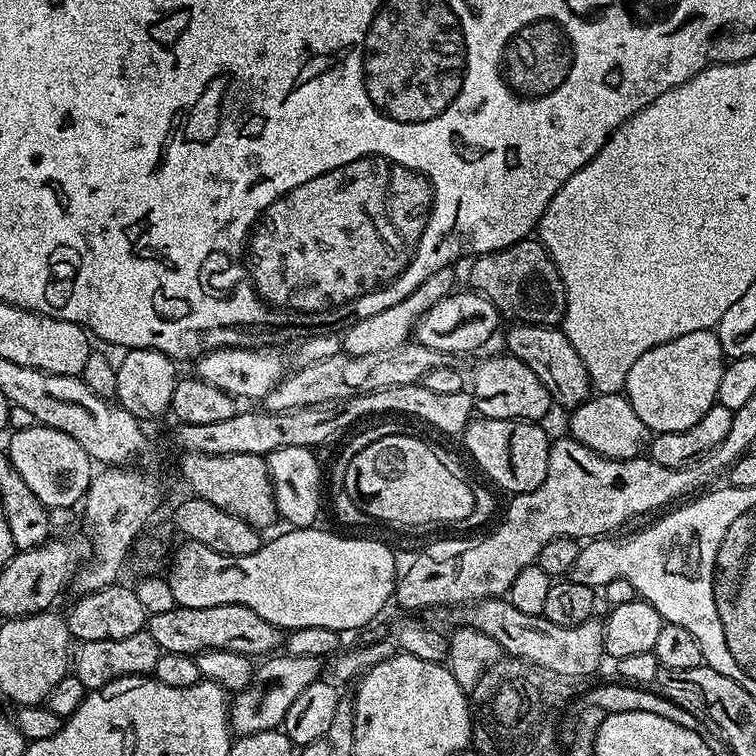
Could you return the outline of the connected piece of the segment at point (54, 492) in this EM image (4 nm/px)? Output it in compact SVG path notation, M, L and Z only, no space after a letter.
M37 426L12 432L9 437L6 451L10 462L45 507L49 510L72 508L83 501L94 475L94 461L70 434Z

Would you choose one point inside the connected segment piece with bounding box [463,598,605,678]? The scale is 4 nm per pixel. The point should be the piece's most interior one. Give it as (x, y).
(576, 651)

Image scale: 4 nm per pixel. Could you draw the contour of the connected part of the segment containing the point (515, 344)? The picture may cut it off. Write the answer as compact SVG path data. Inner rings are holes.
M513 323L512 328L505 334L504 340L508 343L507 355L518 358L534 374L538 374L538 382L546 386L546 390L552 395L553 401L560 404L565 410L573 410L590 396L593 391L592 381L588 379L588 371L578 358L578 350L570 346L570 338L559 327L547 324L522 324Z

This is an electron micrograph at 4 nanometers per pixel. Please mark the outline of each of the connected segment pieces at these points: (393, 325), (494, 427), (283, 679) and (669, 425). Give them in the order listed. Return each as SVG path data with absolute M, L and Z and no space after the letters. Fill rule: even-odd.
M455 267L438 270L434 274L430 274L430 278L426 278L426 282L422 282L422 286L418 286L418 290L414 290L414 294L410 294L406 298L402 298L402 302L390 306L390 310L382 310L382 314L374 314L370 318L362 318L355 324L347 325L346 331L343 333L343 335L345 334L344 344L342 344L343 351L350 356L362 356L394 350L398 346L409 343L410 337L415 333L416 326L423 316L438 302L442 302L442 298L452 295L457 287L456 271Z
M476 418L464 429L462 441L468 447L472 460L508 494L529 492L546 478L550 436L531 420L503 420L502 418Z
M288 653L267 657L253 673L249 687L237 693L229 705L229 727L236 736L260 733L281 727L290 705L305 690L323 675L323 659Z
M715 331L682 334L682 338L674 338L665 344L654 346L630 366L630 374L624 383L623 394L634 408L634 413L645 423L649 433L673 432L686 430L706 414L713 404L717 403L718 382L722 382L726 357Z

